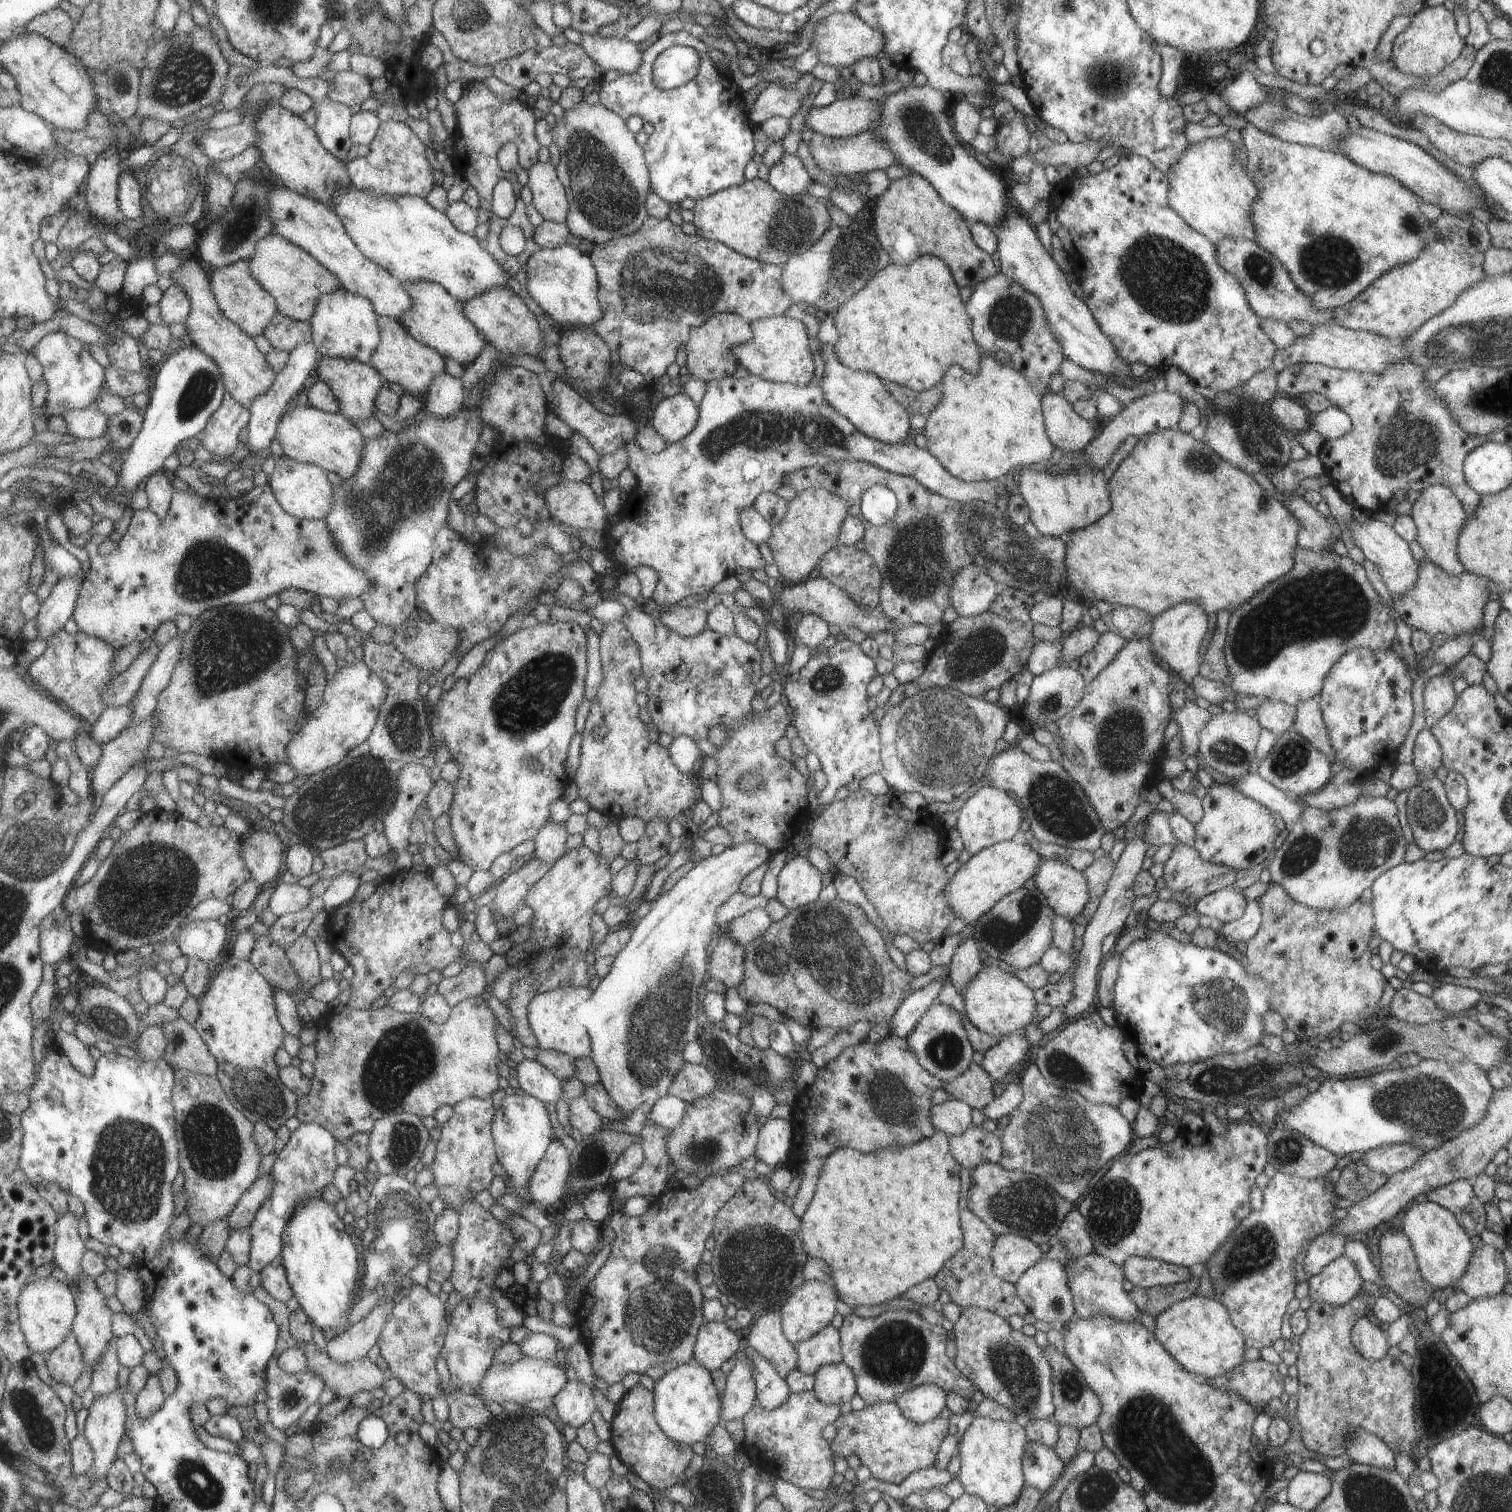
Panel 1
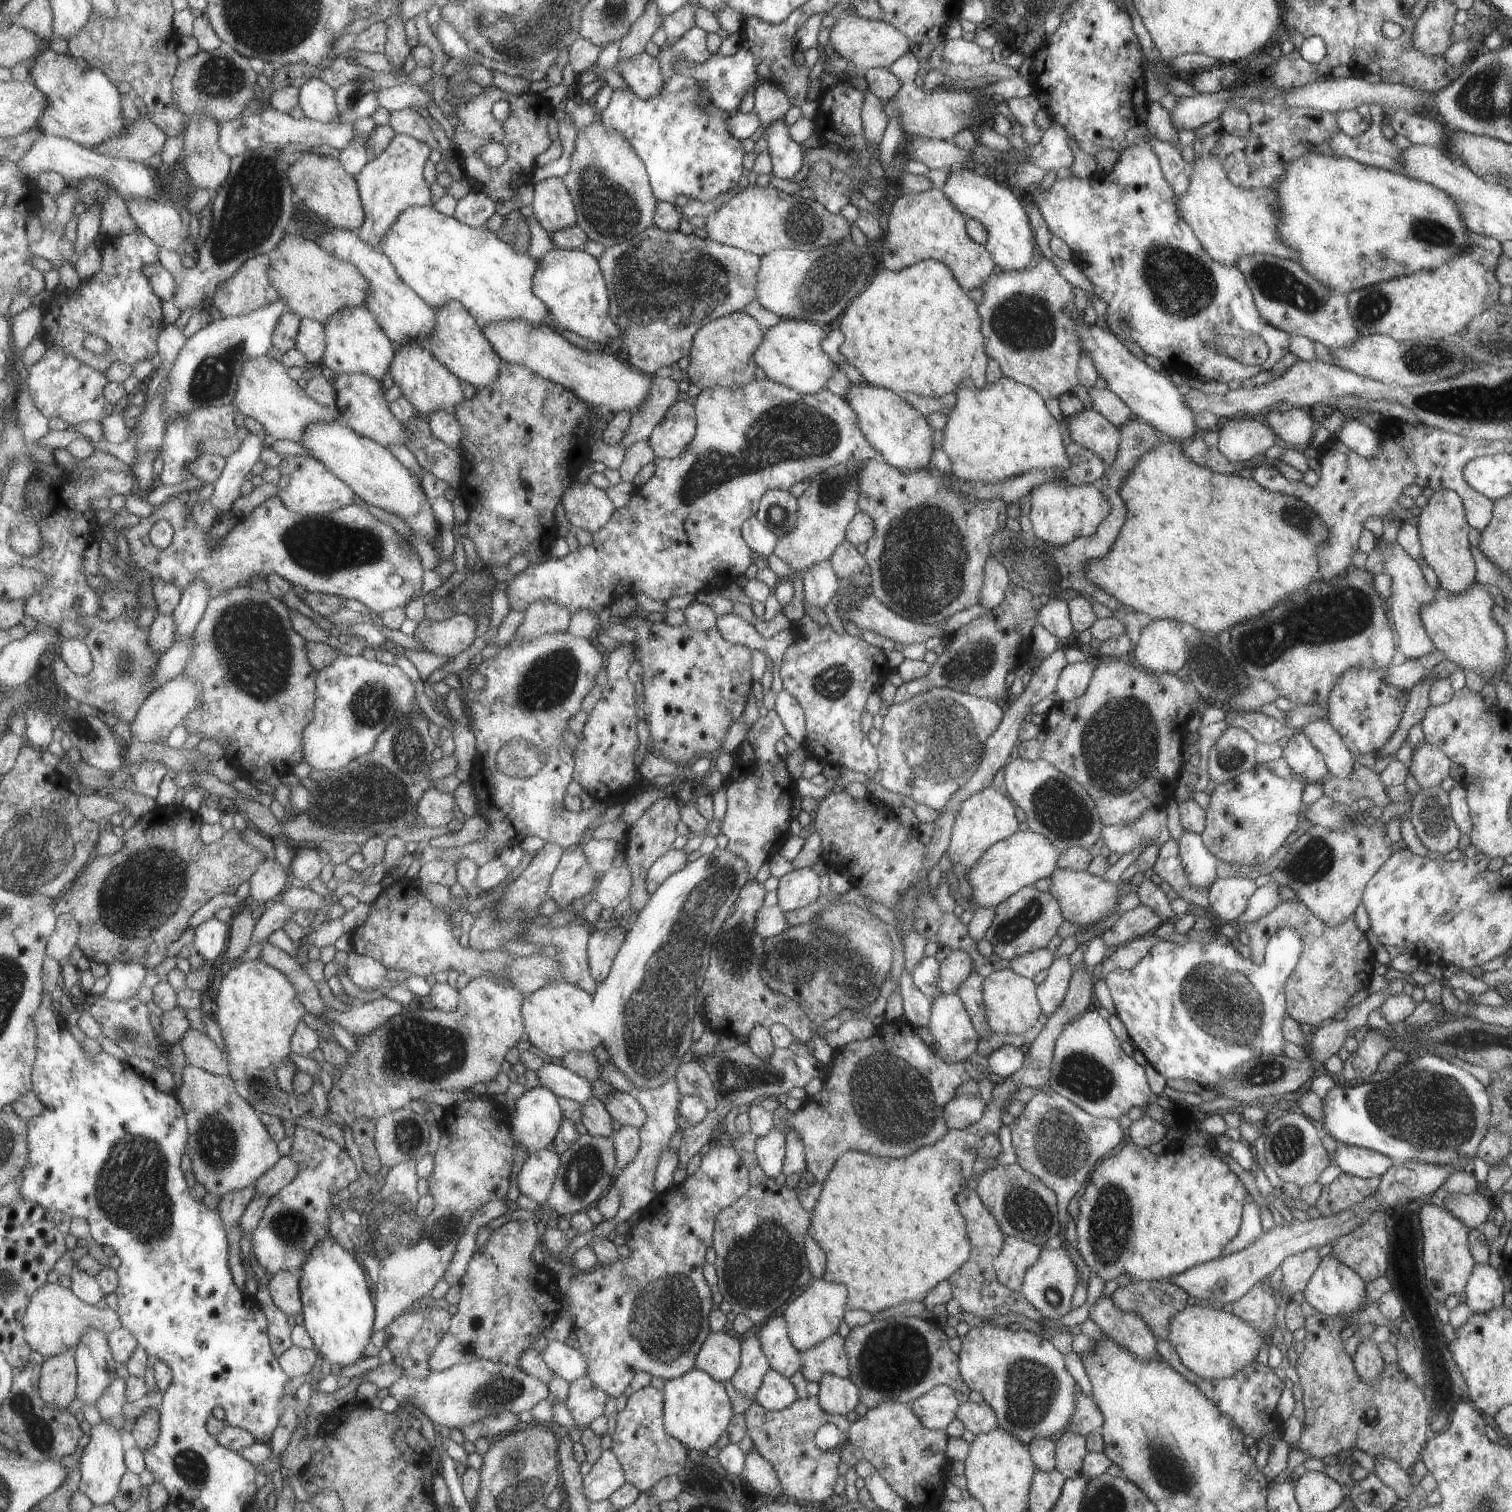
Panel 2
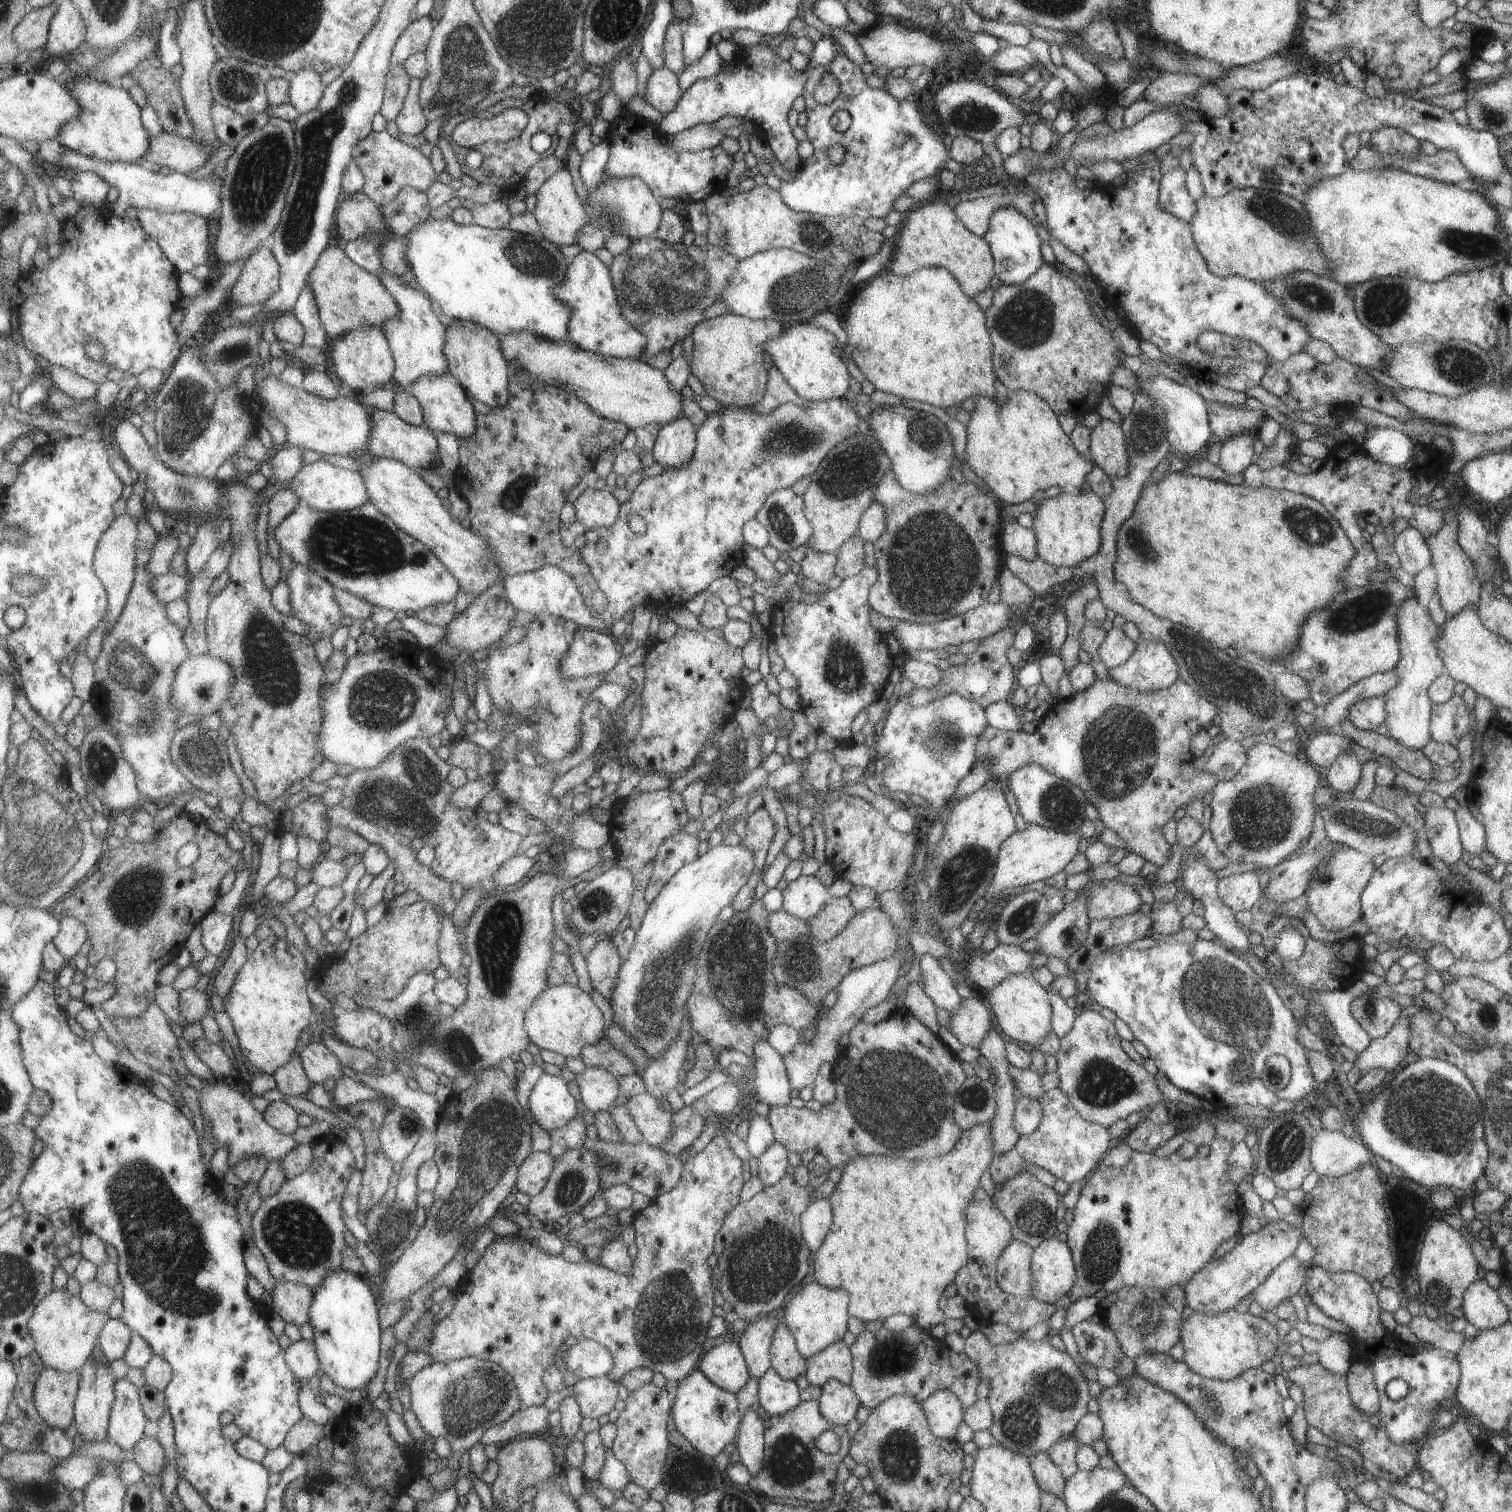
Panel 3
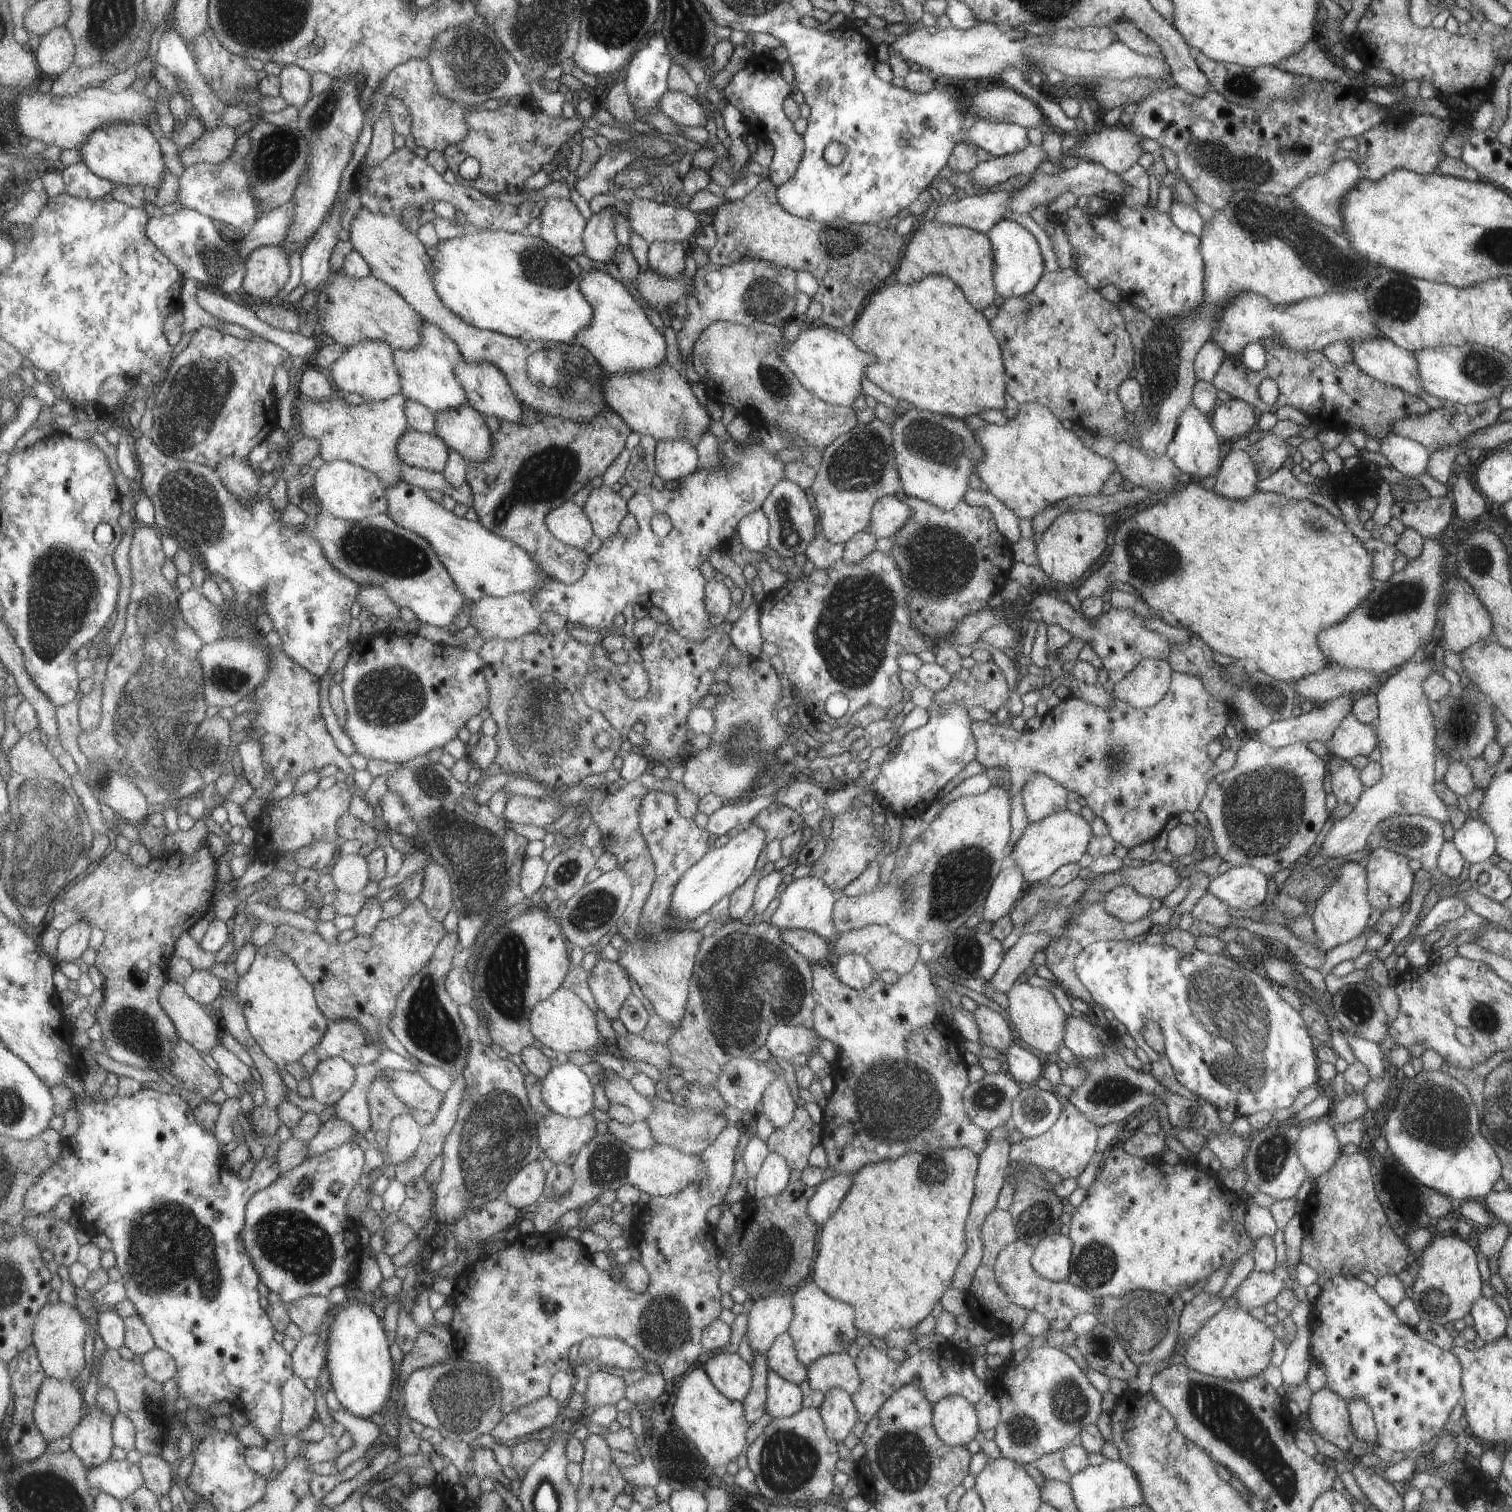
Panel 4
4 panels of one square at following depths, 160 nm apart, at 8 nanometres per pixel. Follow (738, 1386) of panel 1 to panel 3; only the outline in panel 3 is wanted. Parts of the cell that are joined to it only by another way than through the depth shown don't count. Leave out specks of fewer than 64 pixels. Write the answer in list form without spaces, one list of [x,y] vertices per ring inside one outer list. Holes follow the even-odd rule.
[[[777,1313],[771,1316],[762,1315],[750,1321],[747,1328],[737,1337],[750,1378],[758,1380],[771,1367],[769,1347],[774,1328],[781,1323]]]

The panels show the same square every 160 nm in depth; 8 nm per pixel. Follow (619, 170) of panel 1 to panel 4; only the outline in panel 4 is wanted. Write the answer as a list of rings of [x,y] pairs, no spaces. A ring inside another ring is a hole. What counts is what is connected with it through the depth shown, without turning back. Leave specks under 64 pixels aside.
[[[635,197],[627,203],[631,230],[649,244],[653,241],[675,241],[682,244],[699,229],[701,218],[687,208],[673,208],[653,199]]]

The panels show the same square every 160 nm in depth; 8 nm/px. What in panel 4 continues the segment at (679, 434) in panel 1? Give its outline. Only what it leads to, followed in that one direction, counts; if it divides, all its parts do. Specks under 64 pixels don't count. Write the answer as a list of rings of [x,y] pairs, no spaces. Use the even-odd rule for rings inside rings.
[[[663,439],[654,446],[654,474],[663,482],[678,482],[699,466],[696,448],[683,439]]]

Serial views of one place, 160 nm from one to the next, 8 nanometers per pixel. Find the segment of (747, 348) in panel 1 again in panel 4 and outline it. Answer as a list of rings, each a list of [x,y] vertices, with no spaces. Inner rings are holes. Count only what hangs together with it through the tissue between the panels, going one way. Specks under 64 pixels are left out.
[[[818,322],[800,328],[791,348],[781,358],[813,396],[840,407],[851,406],[861,392],[861,375],[867,367],[876,363],[876,356],[858,349],[849,336]]]

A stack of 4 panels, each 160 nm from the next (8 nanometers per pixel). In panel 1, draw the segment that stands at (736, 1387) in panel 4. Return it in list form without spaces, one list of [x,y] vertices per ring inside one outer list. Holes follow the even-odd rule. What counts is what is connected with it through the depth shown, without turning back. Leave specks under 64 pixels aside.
[[[723,1321],[705,1322],[699,1328],[692,1357],[703,1368],[715,1370],[737,1350],[737,1336],[725,1326]]]

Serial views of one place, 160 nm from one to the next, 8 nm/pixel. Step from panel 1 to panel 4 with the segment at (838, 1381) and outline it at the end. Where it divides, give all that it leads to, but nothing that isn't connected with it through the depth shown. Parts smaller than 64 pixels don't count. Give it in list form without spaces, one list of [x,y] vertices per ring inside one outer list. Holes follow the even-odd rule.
[[[831,1387],[823,1393],[824,1397],[818,1409],[824,1421],[824,1428],[834,1443],[842,1442],[851,1432],[855,1421],[859,1420],[852,1395],[839,1387]]]

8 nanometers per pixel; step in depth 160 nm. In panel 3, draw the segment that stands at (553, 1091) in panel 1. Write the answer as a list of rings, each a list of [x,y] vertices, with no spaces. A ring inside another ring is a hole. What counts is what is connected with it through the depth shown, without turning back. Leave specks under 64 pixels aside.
[[[598,1066],[586,1068],[575,1075],[583,1107],[596,1114],[598,1111],[609,1111],[615,1106],[613,1102],[621,1095],[618,1077]]]

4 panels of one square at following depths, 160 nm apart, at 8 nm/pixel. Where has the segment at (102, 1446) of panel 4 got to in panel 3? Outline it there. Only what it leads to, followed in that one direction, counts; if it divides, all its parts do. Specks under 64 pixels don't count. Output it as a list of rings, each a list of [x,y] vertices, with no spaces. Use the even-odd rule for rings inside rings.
[[[88,1360],[81,1370],[80,1391],[76,1400],[76,1424],[77,1432],[82,1436],[83,1441],[93,1442],[93,1440],[104,1441],[108,1436],[110,1414],[115,1402],[115,1383],[117,1380],[109,1367],[111,1362],[96,1364],[93,1360]]]

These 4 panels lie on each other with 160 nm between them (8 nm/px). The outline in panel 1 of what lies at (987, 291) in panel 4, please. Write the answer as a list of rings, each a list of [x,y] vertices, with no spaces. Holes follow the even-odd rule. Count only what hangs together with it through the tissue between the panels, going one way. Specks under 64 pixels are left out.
[[[908,173],[903,177],[890,180],[886,190],[875,199],[875,203],[872,205],[875,207],[873,214],[874,232],[888,256],[890,258],[893,256],[891,258],[893,264],[911,264],[918,256],[933,255],[948,265],[957,285],[960,287],[970,286],[970,288],[996,274],[993,260],[989,254],[973,240],[970,223],[960,215],[960,212],[957,212],[957,209],[951,208],[944,201],[928,180],[917,173]]]

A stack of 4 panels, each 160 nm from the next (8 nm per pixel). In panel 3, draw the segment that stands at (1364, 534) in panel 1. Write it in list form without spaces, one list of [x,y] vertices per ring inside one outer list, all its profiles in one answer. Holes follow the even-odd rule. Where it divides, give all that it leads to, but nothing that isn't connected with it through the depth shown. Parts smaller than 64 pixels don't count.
[[[1416,595],[1410,596],[1400,604],[1397,610],[1400,660],[1396,664],[1395,672],[1398,681],[1385,695],[1384,708],[1387,719],[1384,720],[1385,736],[1401,742],[1401,744],[1419,750],[1429,740],[1429,728],[1432,706],[1429,702],[1428,688],[1437,676],[1445,673],[1444,661],[1441,660],[1435,646],[1438,628],[1435,626],[1426,607],[1421,606]]]

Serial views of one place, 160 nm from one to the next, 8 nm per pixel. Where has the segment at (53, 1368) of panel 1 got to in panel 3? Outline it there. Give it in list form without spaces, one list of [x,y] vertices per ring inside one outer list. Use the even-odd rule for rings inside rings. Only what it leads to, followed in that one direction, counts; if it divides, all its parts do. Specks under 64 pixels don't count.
[[[49,1367],[36,1384],[36,1405],[50,1427],[63,1429],[76,1420],[76,1400],[80,1391],[81,1374],[66,1373]]]

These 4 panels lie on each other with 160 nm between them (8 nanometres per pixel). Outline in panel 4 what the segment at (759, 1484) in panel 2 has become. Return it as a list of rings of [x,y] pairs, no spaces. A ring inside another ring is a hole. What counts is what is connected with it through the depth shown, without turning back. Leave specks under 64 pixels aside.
[[[753,1353],[753,1357],[751,1390],[740,1402],[744,1406],[744,1416],[749,1424],[759,1420],[765,1412],[766,1374],[769,1369],[765,1356]]]

